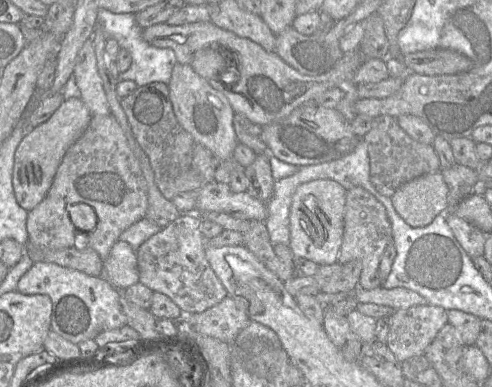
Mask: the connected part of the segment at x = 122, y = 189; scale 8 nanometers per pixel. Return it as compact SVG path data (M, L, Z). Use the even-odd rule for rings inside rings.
M92 115L83 135L75 141L64 155L54 176L52 185L44 199L28 211L26 229L31 244L49 249L70 247L94 249L104 261L120 234L145 217L148 208L147 183L139 162L128 145L125 134L116 118L112 115ZM86 203L94 208L97 224L93 230L78 229L69 216L70 206Z

